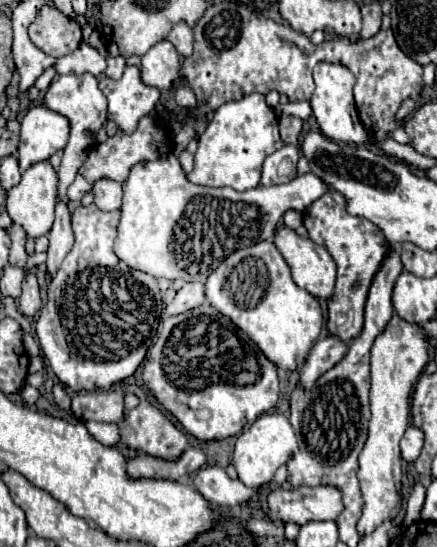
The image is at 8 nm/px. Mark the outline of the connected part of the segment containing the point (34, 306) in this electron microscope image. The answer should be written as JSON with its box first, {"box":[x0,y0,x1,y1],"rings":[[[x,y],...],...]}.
{"box":[18,272,42,318],"rings":[[[30,272],[26,278],[24,278],[24,284],[22,284],[22,294],[18,298],[18,310],[32,318],[38,310],[42,308],[42,300],[40,300],[40,288],[38,288],[38,280],[36,276]]]}

